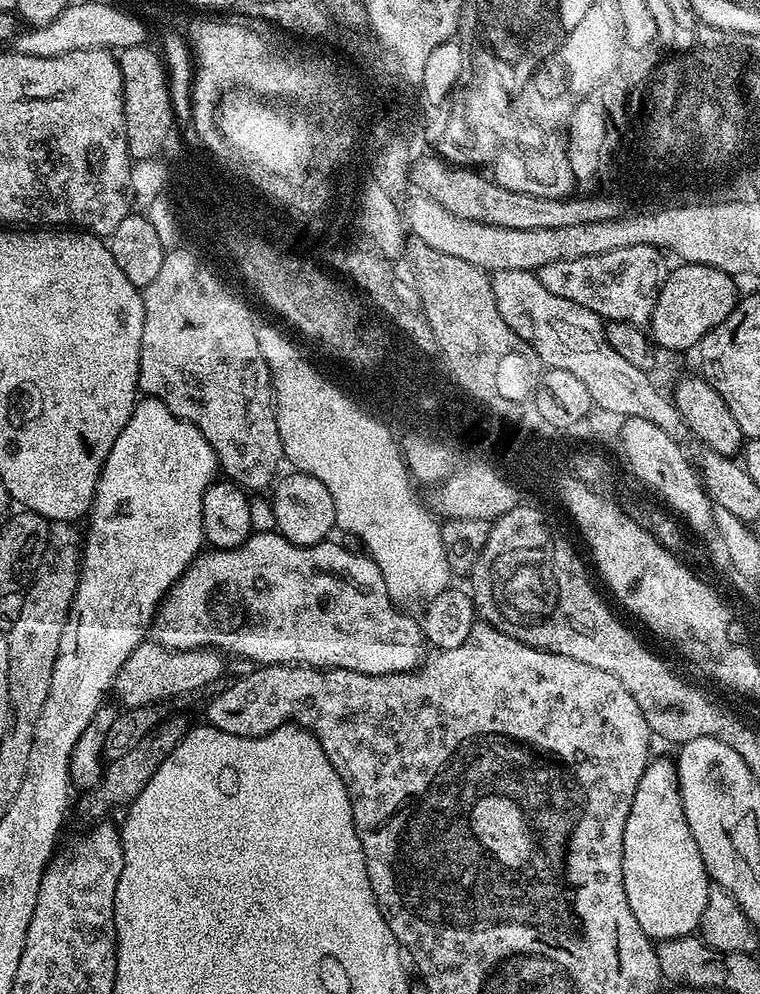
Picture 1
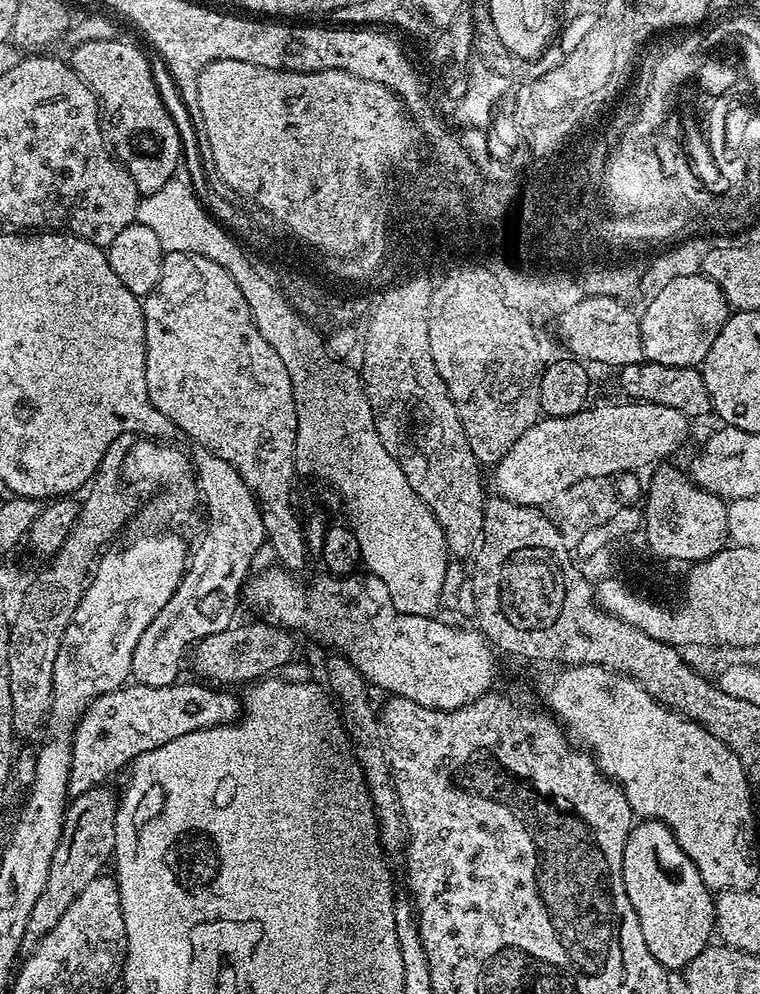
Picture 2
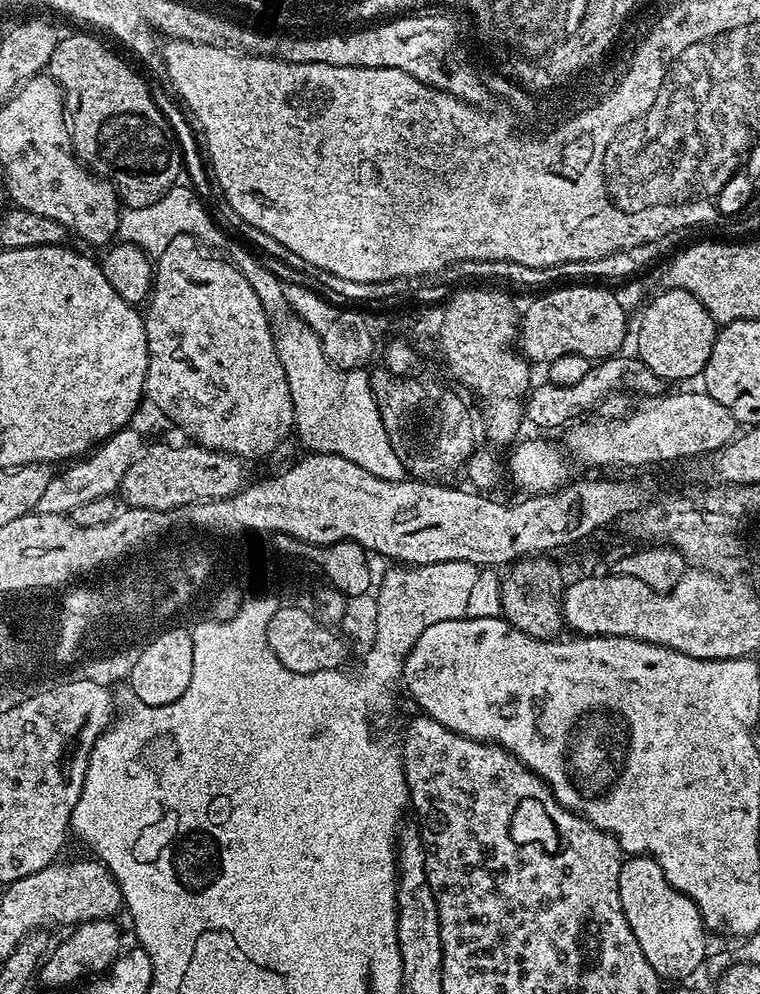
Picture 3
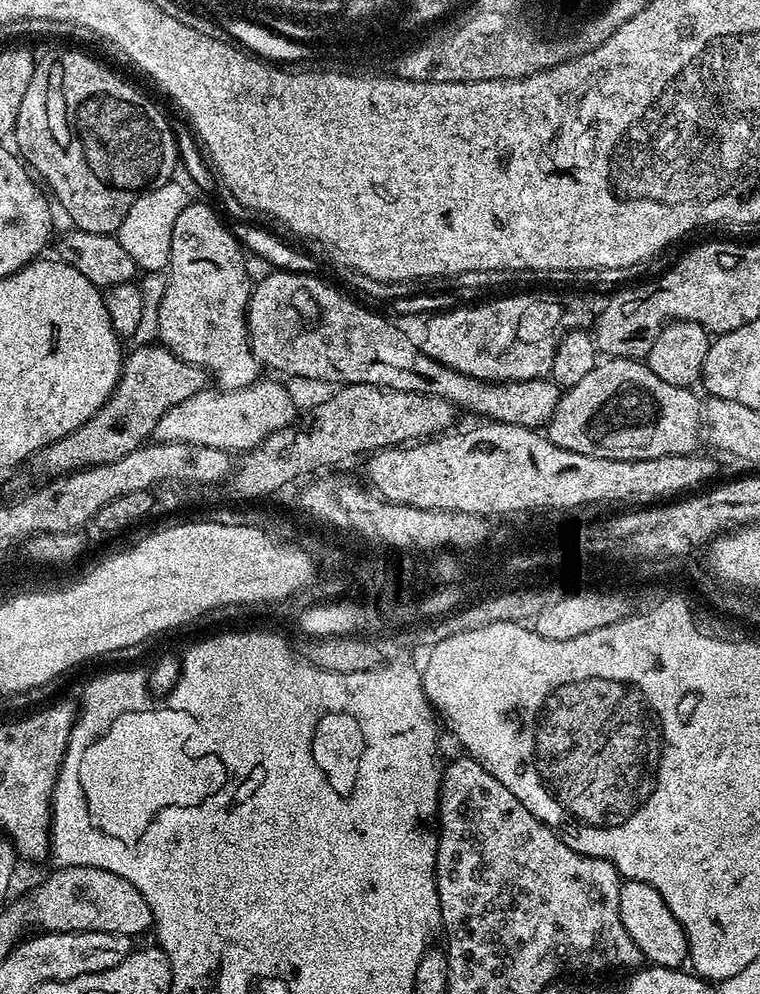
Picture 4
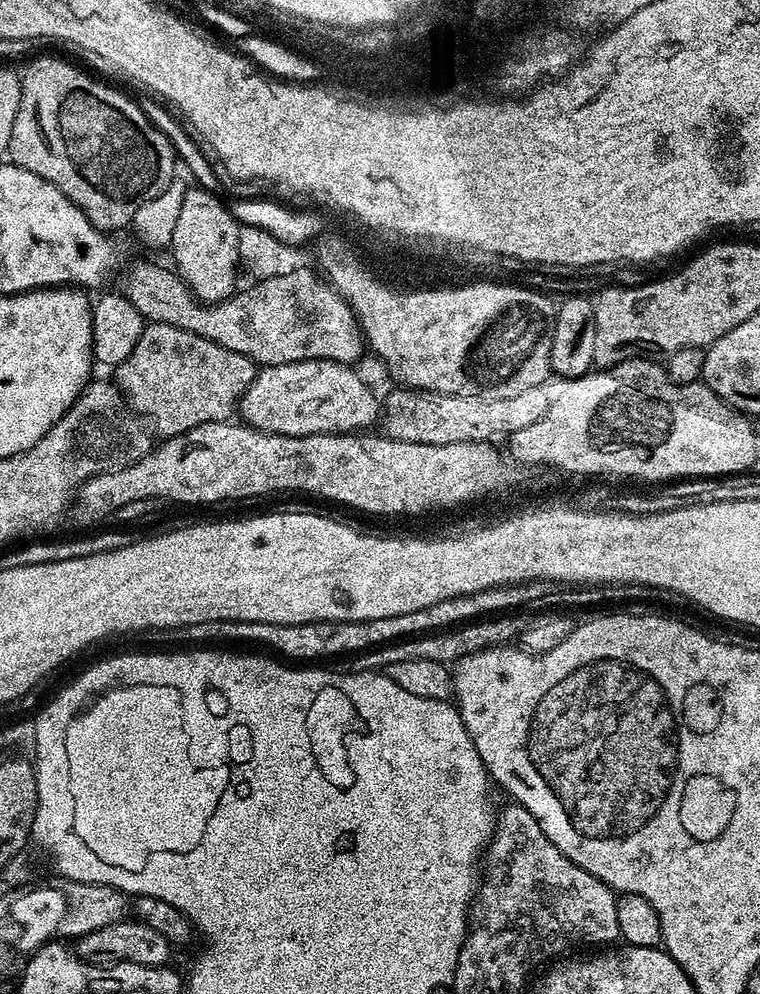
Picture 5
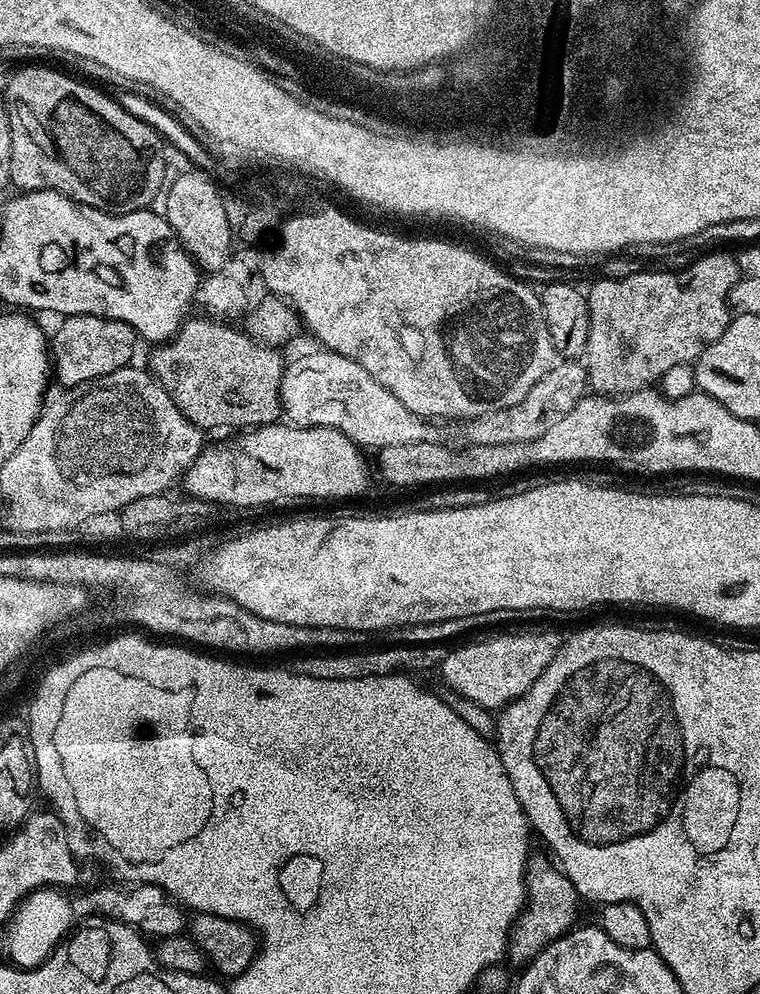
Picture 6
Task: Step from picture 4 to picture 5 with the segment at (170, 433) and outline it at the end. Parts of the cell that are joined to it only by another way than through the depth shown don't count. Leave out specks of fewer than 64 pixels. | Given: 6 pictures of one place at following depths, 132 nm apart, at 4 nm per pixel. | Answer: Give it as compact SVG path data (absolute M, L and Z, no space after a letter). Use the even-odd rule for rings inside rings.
M303 360L302 362L290 362L289 364L270 364L261 367L257 371L254 382L250 382L250 386L244 392L244 396L241 398L238 405L238 416L243 423L247 424L250 428L257 428L263 432L273 432L274 434L282 434L283 436L317 436L323 432L331 432L333 434L352 434L357 430L368 430L372 423L377 423L378 417L382 412L382 404L374 393L368 389L368 384L362 377L356 373L355 367L339 364L333 360Z

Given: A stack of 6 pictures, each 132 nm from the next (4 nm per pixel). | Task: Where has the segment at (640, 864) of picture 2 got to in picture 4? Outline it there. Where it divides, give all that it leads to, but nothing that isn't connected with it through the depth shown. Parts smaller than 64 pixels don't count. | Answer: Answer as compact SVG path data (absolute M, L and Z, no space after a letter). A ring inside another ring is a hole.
M624 880L620 885L620 917L622 926L626 926L626 934L634 938L634 946L642 950L649 965L658 968L680 968L688 960L688 939L684 928L678 918L670 914L670 906L666 906L662 894L658 894L654 886L637 880Z

